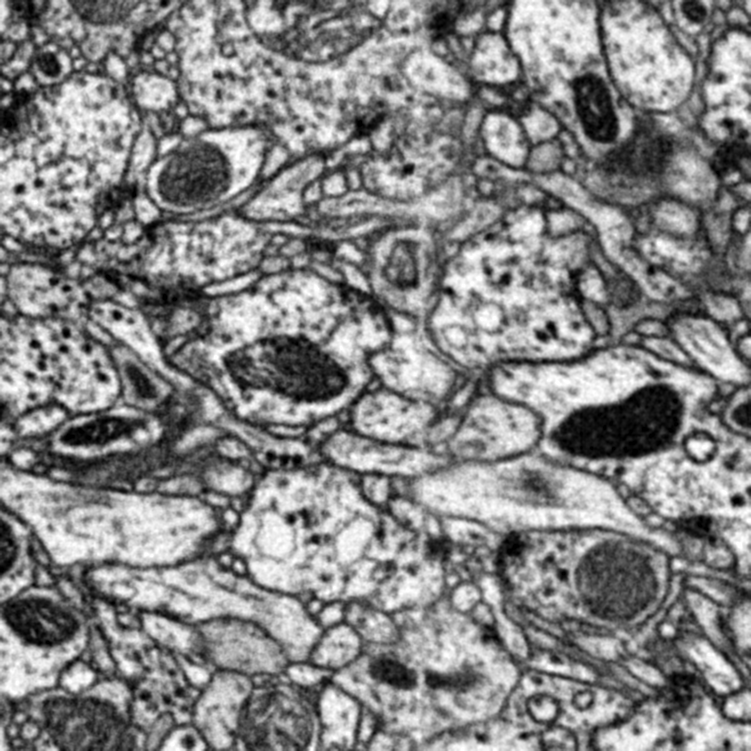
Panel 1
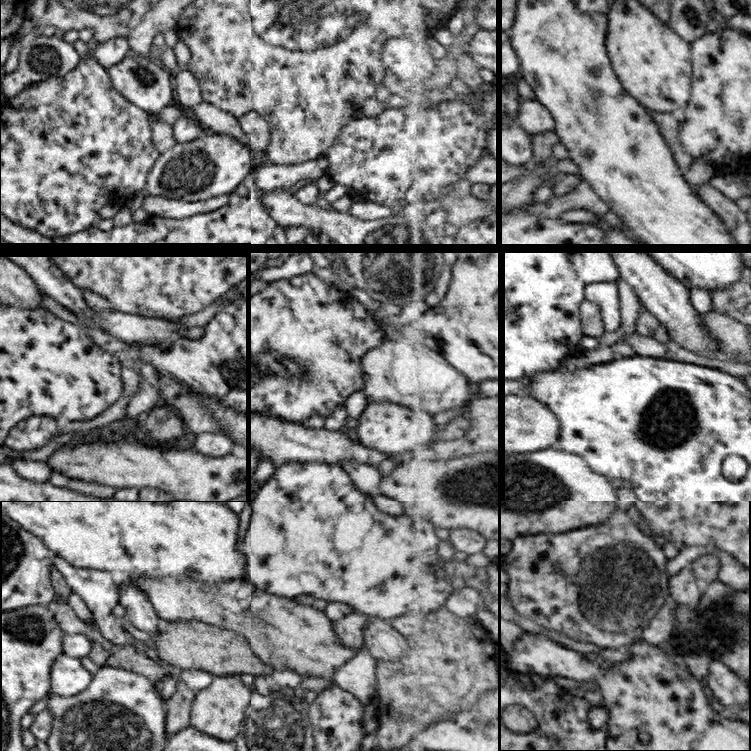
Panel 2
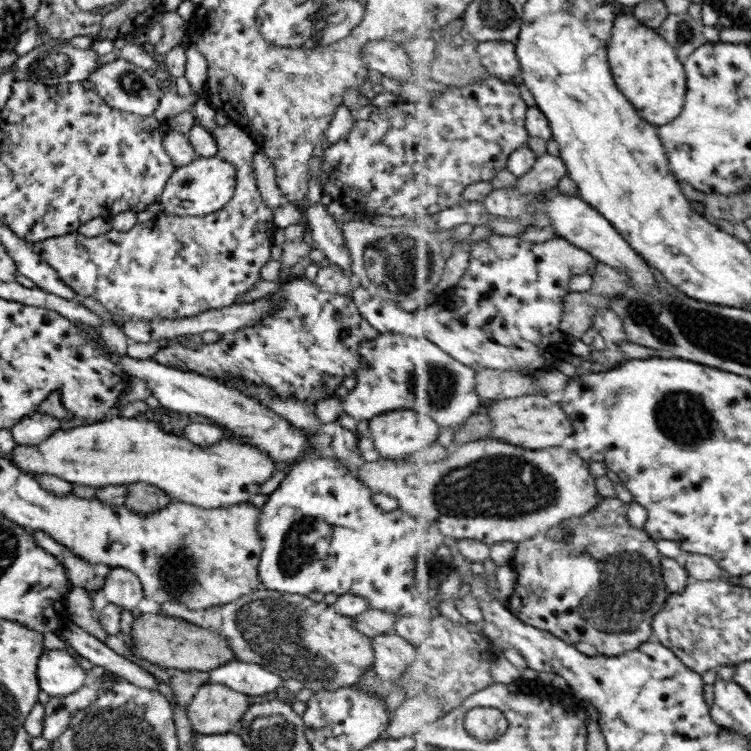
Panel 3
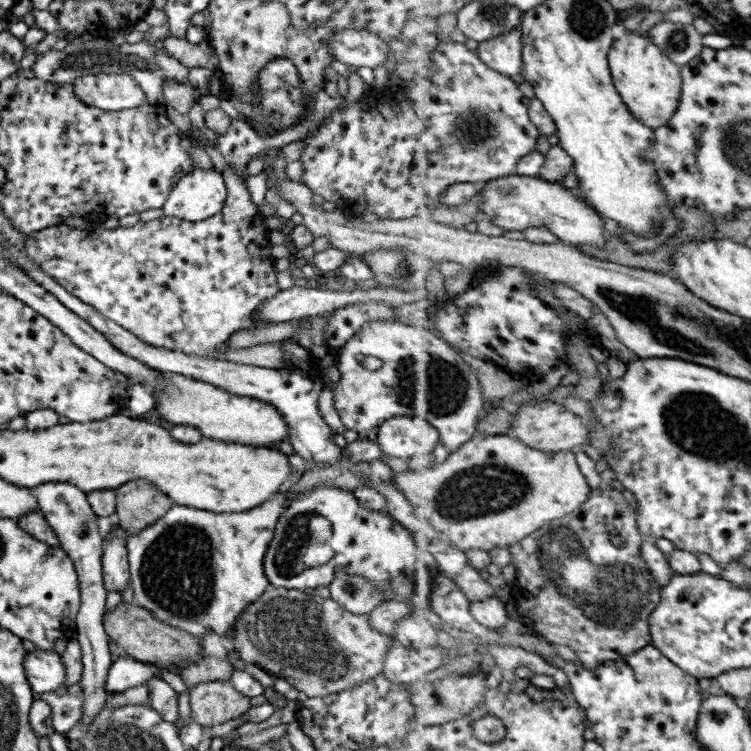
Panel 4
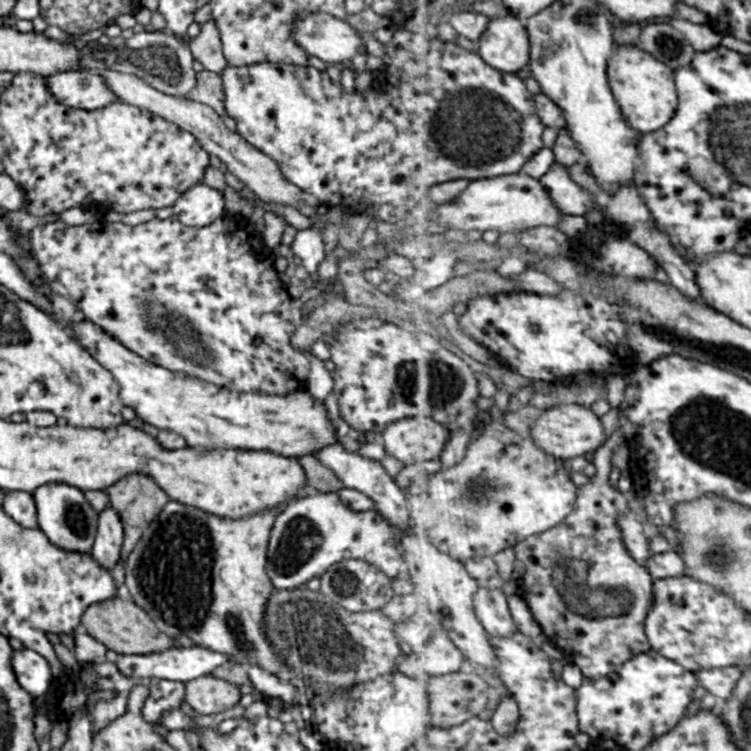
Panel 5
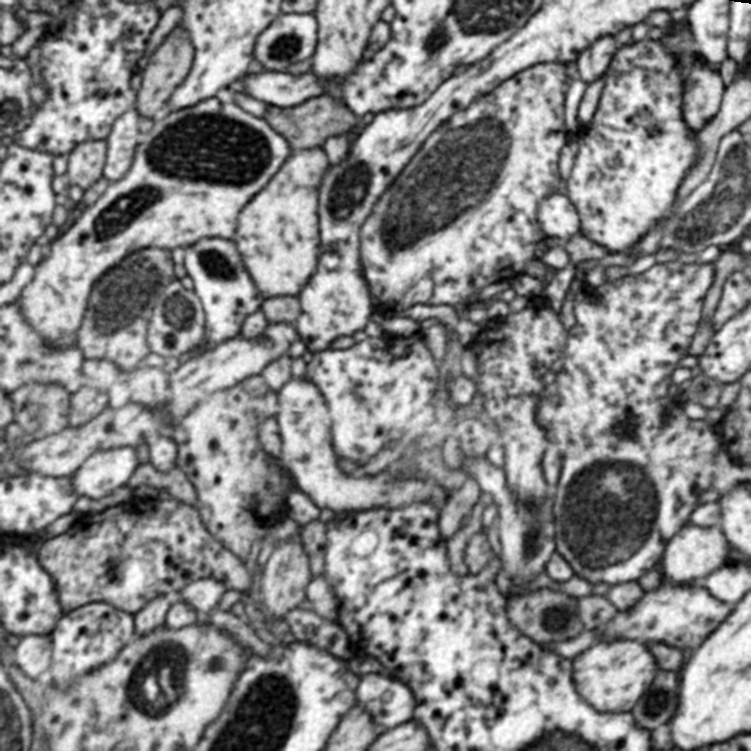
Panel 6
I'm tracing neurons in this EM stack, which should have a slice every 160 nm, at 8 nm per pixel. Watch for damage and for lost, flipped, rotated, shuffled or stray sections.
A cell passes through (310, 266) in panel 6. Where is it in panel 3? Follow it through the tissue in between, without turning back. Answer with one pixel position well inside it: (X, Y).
(122, 451)

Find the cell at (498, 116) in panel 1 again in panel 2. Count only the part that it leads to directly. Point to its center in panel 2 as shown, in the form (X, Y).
(514, 144)

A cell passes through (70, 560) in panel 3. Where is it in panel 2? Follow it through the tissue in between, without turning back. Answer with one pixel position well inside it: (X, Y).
(96, 588)

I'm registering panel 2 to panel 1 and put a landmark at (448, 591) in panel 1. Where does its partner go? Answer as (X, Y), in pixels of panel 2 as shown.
(444, 591)

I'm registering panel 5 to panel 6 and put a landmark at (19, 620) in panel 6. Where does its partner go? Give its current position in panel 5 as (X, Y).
(667, 695)

